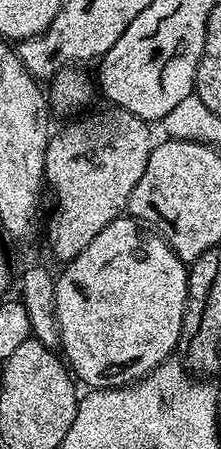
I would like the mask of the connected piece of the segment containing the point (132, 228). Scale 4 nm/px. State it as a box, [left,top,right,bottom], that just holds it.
[54,215,188,390]

